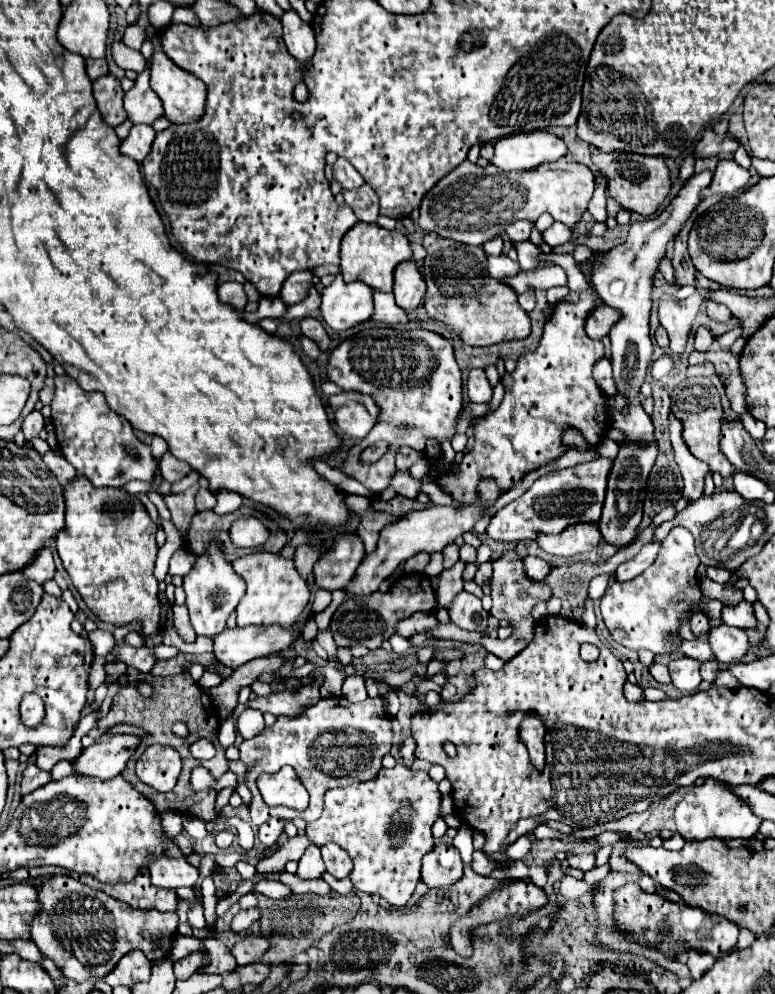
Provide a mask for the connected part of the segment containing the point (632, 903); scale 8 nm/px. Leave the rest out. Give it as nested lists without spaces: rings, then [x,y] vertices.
[[[625,883],[623,887],[613,891],[615,903],[615,923],[627,939],[661,951],[665,957],[675,957],[677,953],[701,951],[711,953],[715,959],[731,953],[735,949],[735,941],[739,935],[737,925],[725,921],[725,917],[713,917],[709,913],[701,913],[701,909],[687,907],[683,903],[673,903],[657,893],[645,893],[637,883]]]

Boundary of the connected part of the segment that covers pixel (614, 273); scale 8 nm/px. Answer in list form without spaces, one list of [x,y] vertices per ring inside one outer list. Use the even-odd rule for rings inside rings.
[[[701,171],[701,173],[691,175],[681,187],[679,195],[655,219],[631,223],[629,235],[623,245],[617,245],[611,251],[591,257],[587,261],[591,281],[599,297],[603,299],[603,303],[623,311],[623,319],[609,333],[611,363],[613,363],[613,375],[617,381],[617,389],[623,393],[633,393],[633,403],[637,403],[637,407],[633,405],[633,409],[641,409],[637,395],[639,395],[639,387],[645,379],[645,371],[651,363],[651,353],[653,353],[653,345],[649,337],[649,315],[651,315],[651,305],[653,305],[651,289],[653,289],[655,273],[659,271],[659,261],[665,257],[669,241],[673,241],[679,235],[689,215],[699,207],[701,191],[709,187],[711,177],[713,177],[711,171]]]

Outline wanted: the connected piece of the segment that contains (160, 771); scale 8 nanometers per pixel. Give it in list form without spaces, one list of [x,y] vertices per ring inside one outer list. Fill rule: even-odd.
[[[149,745],[137,759],[137,777],[157,791],[171,791],[181,775],[181,757],[169,745]]]

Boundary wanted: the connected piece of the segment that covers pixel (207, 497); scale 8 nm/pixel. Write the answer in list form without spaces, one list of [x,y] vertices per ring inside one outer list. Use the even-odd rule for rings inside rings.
[[[199,489],[199,493],[197,493],[195,501],[197,501],[197,511],[213,509],[213,507],[215,507],[215,503],[217,503],[215,495],[213,495],[213,493],[209,493],[209,489]]]

